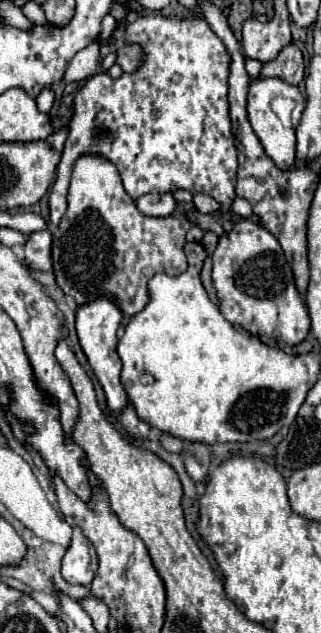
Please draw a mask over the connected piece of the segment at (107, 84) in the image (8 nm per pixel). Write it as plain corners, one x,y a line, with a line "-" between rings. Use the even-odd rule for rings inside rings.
139,17
127,27
127,43
141,43
145,49
143,67
133,75
113,79
109,75
93,75
77,93
73,103
73,117
69,123
69,137
61,161
57,165
57,179
49,193
51,225
57,225
67,211
67,187
73,165
83,155
101,155
111,161
123,179
127,193
137,199
147,193
167,193
189,189
191,193
207,193
221,203
221,211
229,213
235,199
237,149
229,119
227,77
231,55
225,43
211,31
203,17

